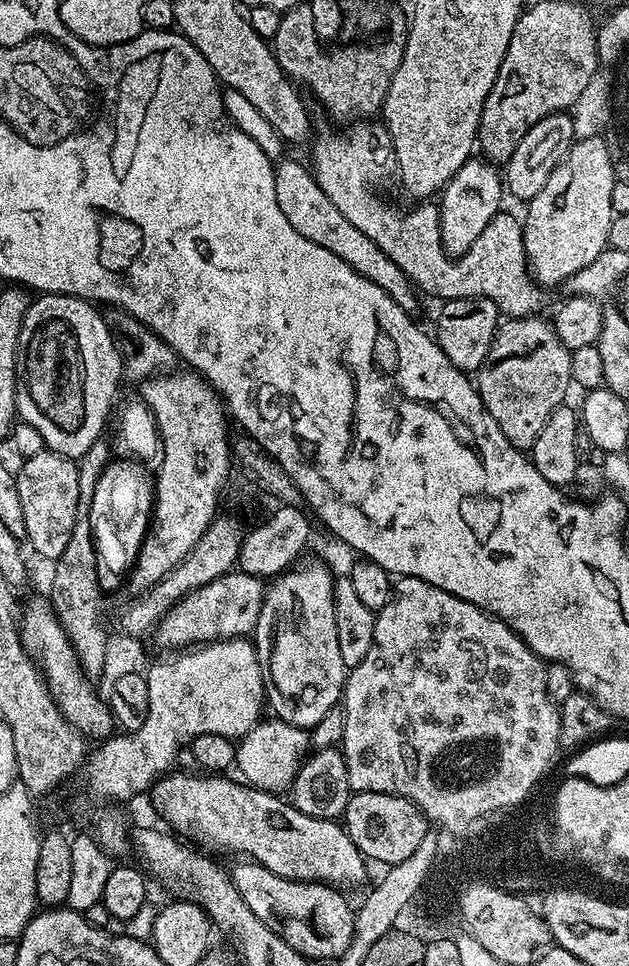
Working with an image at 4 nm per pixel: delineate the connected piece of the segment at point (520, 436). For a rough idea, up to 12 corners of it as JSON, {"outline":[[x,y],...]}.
{"outline":[[539,315],[508,318],[474,376],[510,446],[531,450],[573,387]]}

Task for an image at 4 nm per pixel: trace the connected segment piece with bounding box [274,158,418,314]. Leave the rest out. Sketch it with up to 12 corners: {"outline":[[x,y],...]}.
{"outline":[[275,161],[274,195],[302,238],[338,254],[404,312],[418,292],[322,194],[305,165]]}

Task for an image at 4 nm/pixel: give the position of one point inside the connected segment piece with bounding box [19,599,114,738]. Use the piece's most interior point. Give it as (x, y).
(43, 637)

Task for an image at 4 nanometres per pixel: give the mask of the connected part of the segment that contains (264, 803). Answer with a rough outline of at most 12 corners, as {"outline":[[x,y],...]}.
{"outline":[[224,774],[152,785],[165,825],[344,890],[366,857],[335,819]]}

